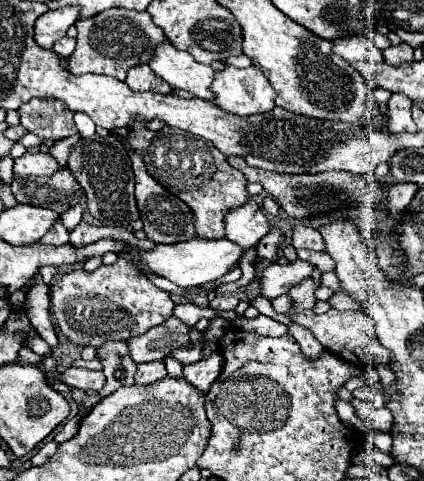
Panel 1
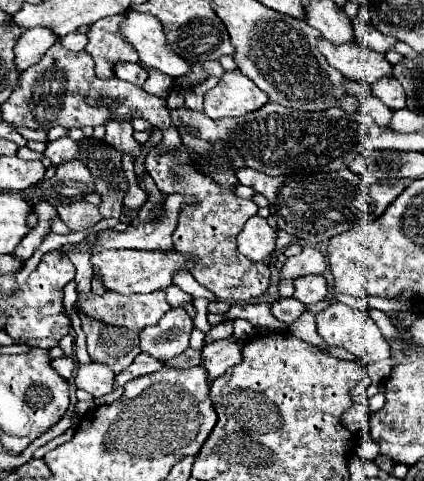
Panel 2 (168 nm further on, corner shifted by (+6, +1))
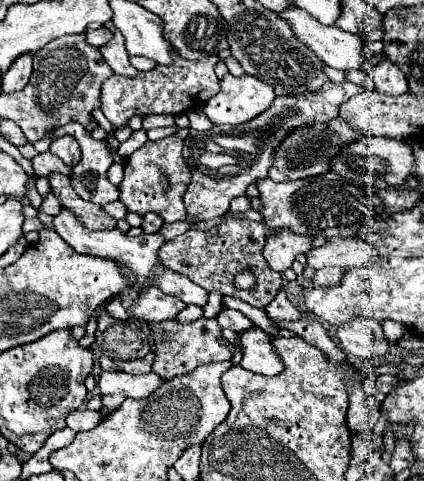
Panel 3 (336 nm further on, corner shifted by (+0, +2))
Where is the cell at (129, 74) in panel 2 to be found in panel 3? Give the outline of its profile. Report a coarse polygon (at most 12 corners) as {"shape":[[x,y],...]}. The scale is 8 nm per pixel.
{"shape":[[112,20],[103,24],[114,34],[102,56],[114,74],[134,78],[124,38]]}

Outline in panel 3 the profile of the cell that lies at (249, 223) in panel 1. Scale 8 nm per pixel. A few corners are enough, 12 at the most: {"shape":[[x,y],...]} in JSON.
{"shape":[[268,228],[264,258],[284,272],[300,252],[310,250],[310,236],[288,228]]}

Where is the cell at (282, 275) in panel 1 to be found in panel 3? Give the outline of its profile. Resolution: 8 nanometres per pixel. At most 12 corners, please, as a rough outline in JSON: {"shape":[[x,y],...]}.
{"shape":[[336,238],[306,252],[314,270],[364,266],[376,248],[356,238]]}

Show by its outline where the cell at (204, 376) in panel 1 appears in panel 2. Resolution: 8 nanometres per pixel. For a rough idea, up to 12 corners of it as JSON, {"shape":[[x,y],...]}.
{"shape":[[236,337],[204,345],[202,367],[210,381],[242,363]]}

